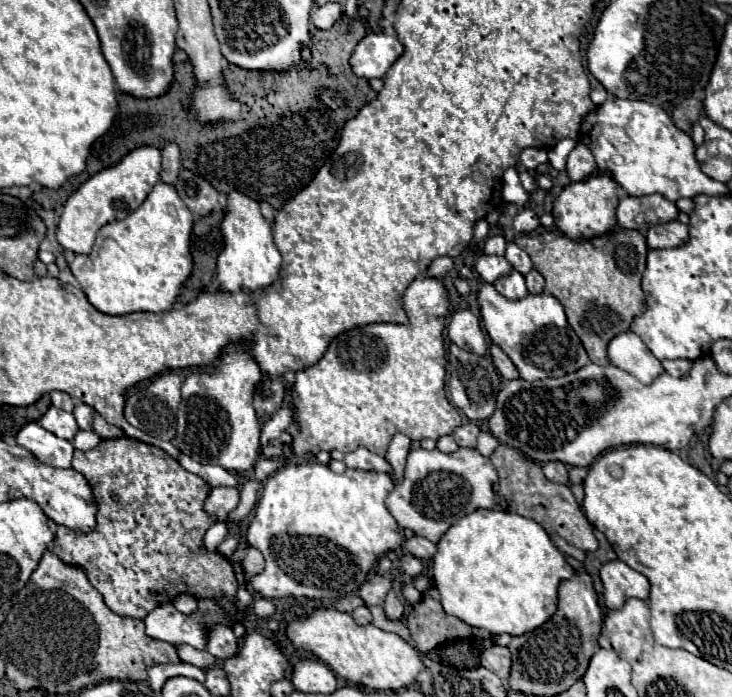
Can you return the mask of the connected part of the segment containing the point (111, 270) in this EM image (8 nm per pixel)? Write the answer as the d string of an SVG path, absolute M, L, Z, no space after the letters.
M158 182L156 188L148 194L144 204L132 212L126 220L116 220L98 230L96 242L90 254L78 254L70 260L70 270L78 280L88 302L108 316L120 316L130 312L168 312L186 280L192 274L192 254L190 254L190 232L192 232L192 214L184 208L184 202L176 194L174 186Z

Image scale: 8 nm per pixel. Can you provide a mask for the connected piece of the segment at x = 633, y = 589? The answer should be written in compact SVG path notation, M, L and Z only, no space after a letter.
M622 560L606 562L600 568L600 578L604 584L604 604L610 610L618 610L632 596L640 600L648 600L650 582L644 574L632 570Z

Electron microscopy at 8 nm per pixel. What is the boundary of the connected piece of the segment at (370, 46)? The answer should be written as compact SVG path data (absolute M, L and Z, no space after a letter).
M366 34L354 48L350 66L358 78L384 78L388 68L398 60L404 52L404 46L396 36L384 34Z

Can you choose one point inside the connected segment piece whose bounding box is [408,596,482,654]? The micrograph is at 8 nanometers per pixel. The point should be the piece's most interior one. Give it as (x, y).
(429, 625)

